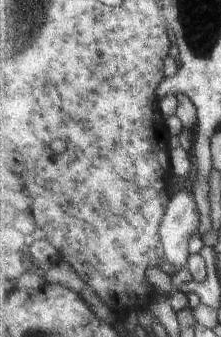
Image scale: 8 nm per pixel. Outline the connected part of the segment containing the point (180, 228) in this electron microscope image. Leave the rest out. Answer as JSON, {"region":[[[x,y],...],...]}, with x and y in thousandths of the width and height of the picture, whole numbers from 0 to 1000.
{"region":[[[814,564],[783,582],[756,656],[738,656],[729,703],[747,721],[747,769],[805,798],[855,783],[864,715],[905,685],[910,638],[878,567]]]}

